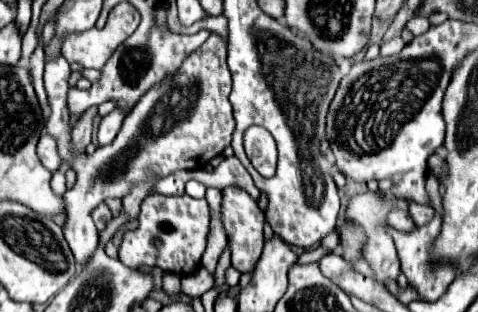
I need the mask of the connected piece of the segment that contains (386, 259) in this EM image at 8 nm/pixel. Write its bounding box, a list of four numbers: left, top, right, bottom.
[346,190,408,284]

